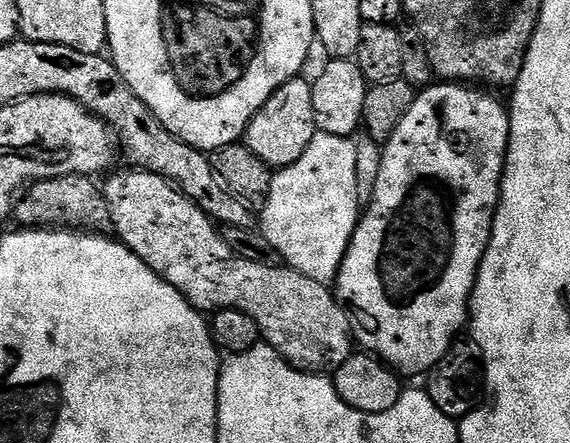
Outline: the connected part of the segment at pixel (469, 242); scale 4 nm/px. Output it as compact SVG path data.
M435 82L429 86L425 92L421 91L419 93L418 99L412 103L411 110L406 114L404 123L398 126L398 130L388 139L386 150L382 151L381 154L381 170L378 172L377 184L374 186L373 198L369 204L363 209L362 215L360 217L360 223L357 224L354 234L352 235L352 244L346 250L346 254L342 258L342 266L340 267L340 273L336 276L336 283L334 285L334 295L341 304L347 306L350 309L350 319L352 322L352 334L357 345L360 344L365 353L371 354L384 361L389 368L395 370L397 373L405 374L404 372L409 372L410 375L416 376L421 372L421 374L427 374L431 372L435 364L437 364L440 359L443 358L447 352L450 351L453 344L457 343L460 331L465 331L466 325L469 323L470 317L468 315L468 303L472 301L472 291L476 285L476 275L480 269L480 263L482 258L486 254L488 249L488 243L492 237L492 223L496 217L496 207L500 205L500 179L504 177L504 159L508 153L508 135L510 134L510 122L508 121L508 108L505 105L500 105L498 101L492 96L483 96L483 91L477 90L472 86L465 86L460 82Z

